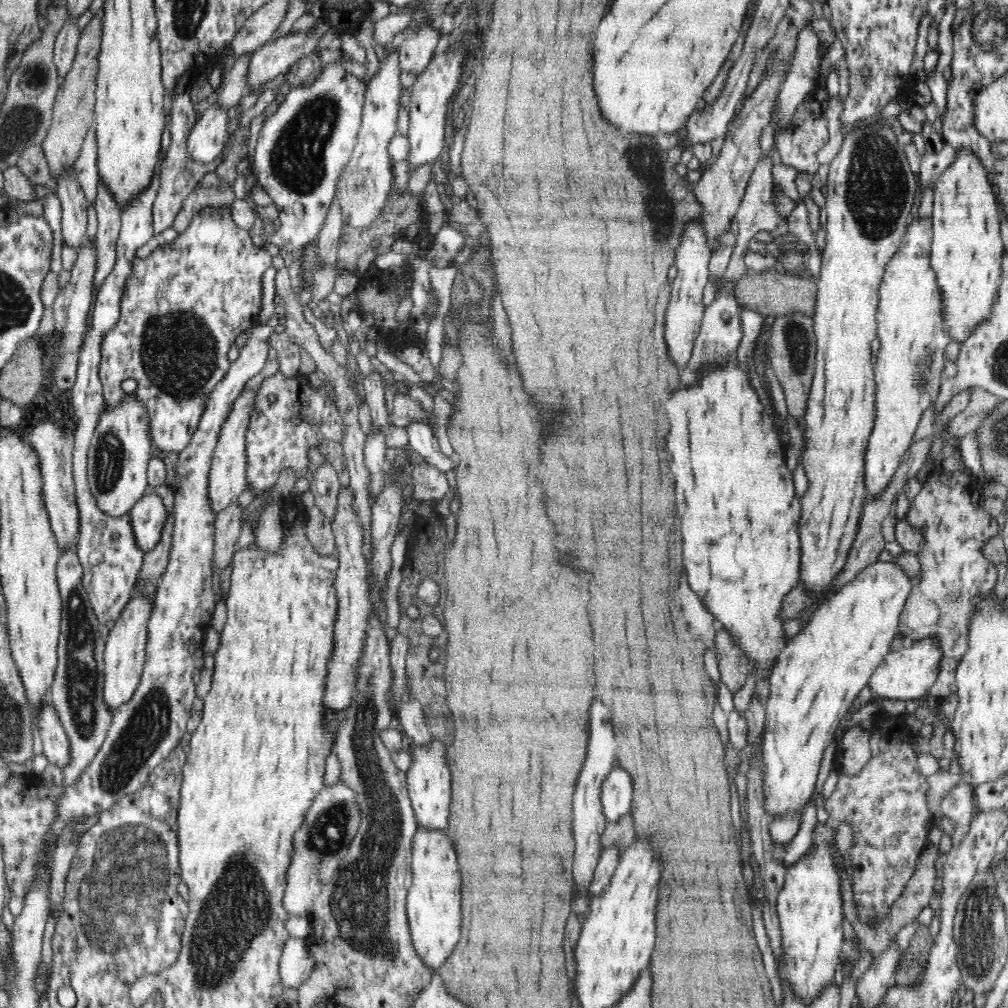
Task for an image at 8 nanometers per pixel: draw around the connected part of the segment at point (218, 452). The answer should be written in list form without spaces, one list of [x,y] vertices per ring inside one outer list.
[[[257,388],[255,390],[243,391],[238,396],[219,434],[219,440],[212,457],[207,490],[210,508],[216,516],[220,510],[228,508],[234,500],[237,500],[238,496],[240,496],[246,488],[246,470],[248,468],[246,427],[250,424],[250,414],[252,414],[252,408],[254,408],[253,400],[256,393]]]

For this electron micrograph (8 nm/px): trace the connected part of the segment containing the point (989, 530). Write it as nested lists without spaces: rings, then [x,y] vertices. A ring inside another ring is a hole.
[[[932,467],[932,475],[928,481],[923,484],[919,494],[910,501],[910,506],[905,520],[922,533],[924,540],[923,546],[916,552],[916,559],[920,561],[920,574],[910,577],[912,588],[909,592],[903,612],[900,616],[898,632],[909,641],[917,641],[926,637],[934,637],[938,645],[942,647],[942,660],[934,685],[930,692],[935,697],[947,697],[950,694],[957,693],[955,672],[967,649],[969,622],[977,604],[988,595],[994,595],[994,586],[996,586],[995,564],[990,563],[982,547],[990,540],[992,536],[998,534],[998,525],[996,519],[993,519],[984,509],[983,496],[980,492],[980,484],[976,482],[973,473],[969,469],[962,472],[955,472]]]

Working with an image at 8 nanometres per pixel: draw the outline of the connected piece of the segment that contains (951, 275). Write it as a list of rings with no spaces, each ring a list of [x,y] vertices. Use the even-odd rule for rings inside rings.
[[[966,147],[957,150],[954,162],[937,177],[933,189],[930,265],[942,292],[944,328],[952,340],[968,340],[976,326],[989,320],[1001,282],[1001,212],[988,174],[978,156]]]

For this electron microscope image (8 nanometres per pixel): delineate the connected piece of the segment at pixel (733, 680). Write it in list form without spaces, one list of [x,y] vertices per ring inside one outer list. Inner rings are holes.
[[[718,625],[718,630],[715,636],[715,653],[711,648],[706,648],[704,651],[704,668],[710,679],[719,687],[719,693],[716,700],[719,702],[720,707],[723,709],[726,716],[734,709],[733,694],[741,690],[746,683],[748,676],[748,657],[744,655],[744,651],[738,647],[732,639],[732,635]]]

